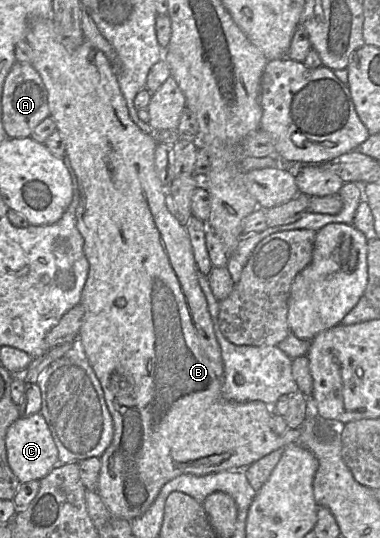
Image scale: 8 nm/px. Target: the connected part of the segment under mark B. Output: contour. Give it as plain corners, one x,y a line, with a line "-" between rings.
46,18
46,19
36,19
33,20
27,30
26,36
25,36
26,42
29,44
32,50
32,63
31,65
35,68
35,70
39,73
43,84
47,90
48,95
48,106
50,111
50,116
52,120
54,121
56,125
56,131
59,132
61,138
63,139
64,145
65,145
65,151
66,155
69,157
71,167
73,171
75,172
75,175
78,180
78,187
80,192
80,200
79,204
76,209
76,225
77,229
80,231
81,235
84,239
84,254
89,262
89,272
88,277
85,283
85,286
82,291
80,304
84,309
84,319
83,324
80,328
79,334
78,334
78,348
80,351
86,356
88,359
88,362
92,366
97,378
100,381
100,385
102,387
103,393
104,393
104,399
106,401
108,410
112,416
113,425
114,425
114,435
112,438
112,442
109,445
109,447
104,451
102,456
100,457
101,460
101,468
99,472
99,479
98,479
98,486
97,486
97,493
102,498
103,502
107,506
107,508
110,510
112,514
119,518
126,519
128,521
131,521
132,519
141,516
144,514
148,508
151,506
151,504
155,501
156,497
158,496
161,488
165,483
172,480
173,478
180,476
182,474
193,474
197,476
207,475
210,473
218,473
222,471
227,470
244,470
248,466
250,466
255,461
259,460
260,458
264,457
265,455
269,454
272,451
275,451
280,448
280,438
278,435
274,433
272,430
272,408
268,406
263,401
255,400
255,401
249,401
246,403
237,403
226,400
222,396
222,378
224,374
224,365
223,360
221,356
221,348
219,346
219,343
216,339
214,328
213,328
213,322
211,315
208,310
208,304
205,298
205,295
203,291
201,290
201,287
198,282
197,277
197,264
194,258
194,253
192,249
192,245
190,242
189,234
186,230
186,227
182,226
178,219
172,215
169,210
166,207
165,203
165,194
164,194
164,186
162,185
161,180
159,179
155,167
155,150
157,147
158,142
154,138
154,131
152,134
147,134
140,130
135,123
132,121
128,107
126,104
126,100
120,90
115,68
111,64
111,62
108,60
106,55
92,46
88,41
84,41
83,44
78,47
74,51
69,51
65,48
65,46
62,44
61,39
59,35
57,34
57,31
54,26
54,22
52,19

